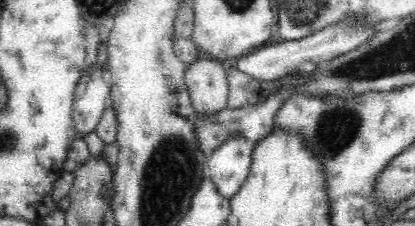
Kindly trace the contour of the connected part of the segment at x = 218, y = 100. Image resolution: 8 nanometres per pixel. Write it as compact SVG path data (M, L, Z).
M201 55L186 67L185 83L199 115L220 112L227 106L228 66Z

